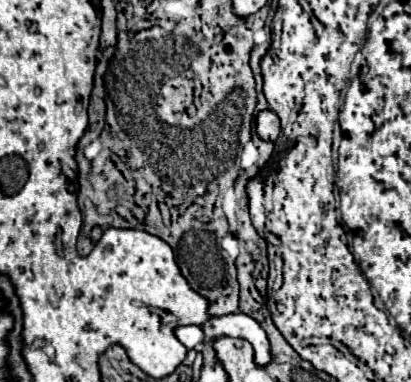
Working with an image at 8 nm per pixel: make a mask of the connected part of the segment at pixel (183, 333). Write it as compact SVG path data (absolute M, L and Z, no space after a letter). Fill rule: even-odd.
M180 326L180 328L178 328L178 340L180 340L188 350L192 350L202 338L204 338L204 334L202 334L202 328L200 328L200 326Z

